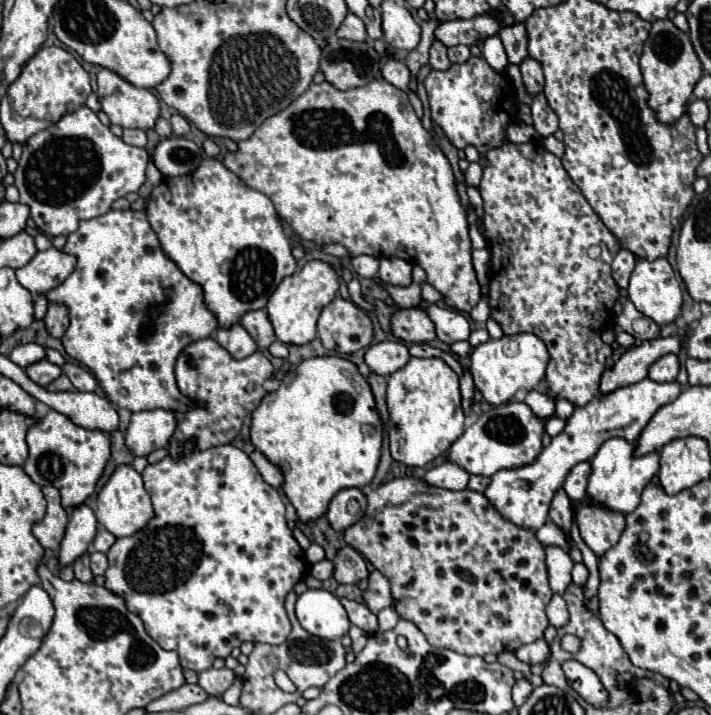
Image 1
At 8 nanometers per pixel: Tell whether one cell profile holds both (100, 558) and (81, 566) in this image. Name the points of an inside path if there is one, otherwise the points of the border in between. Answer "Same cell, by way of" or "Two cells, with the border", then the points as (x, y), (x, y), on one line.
Two cells, with the border (89, 552), (90, 569), (93, 573), (93, 576)

